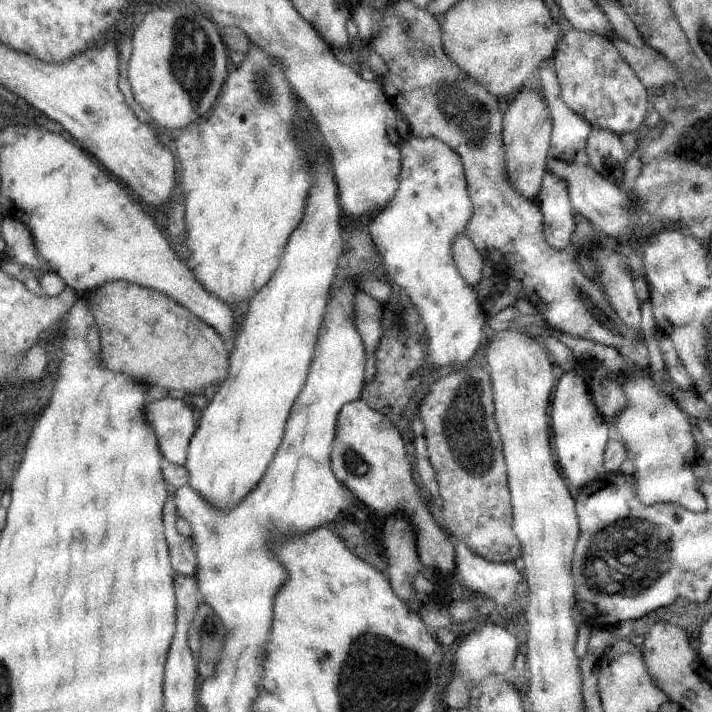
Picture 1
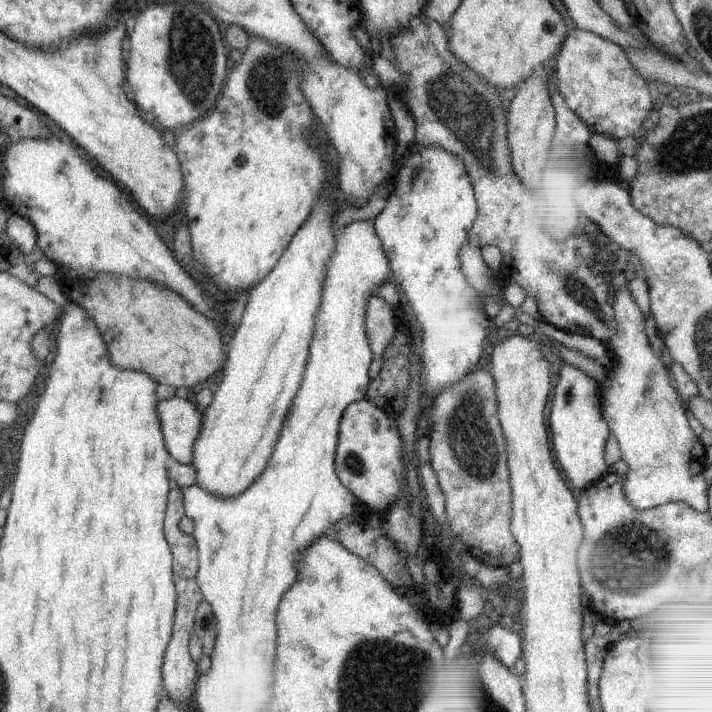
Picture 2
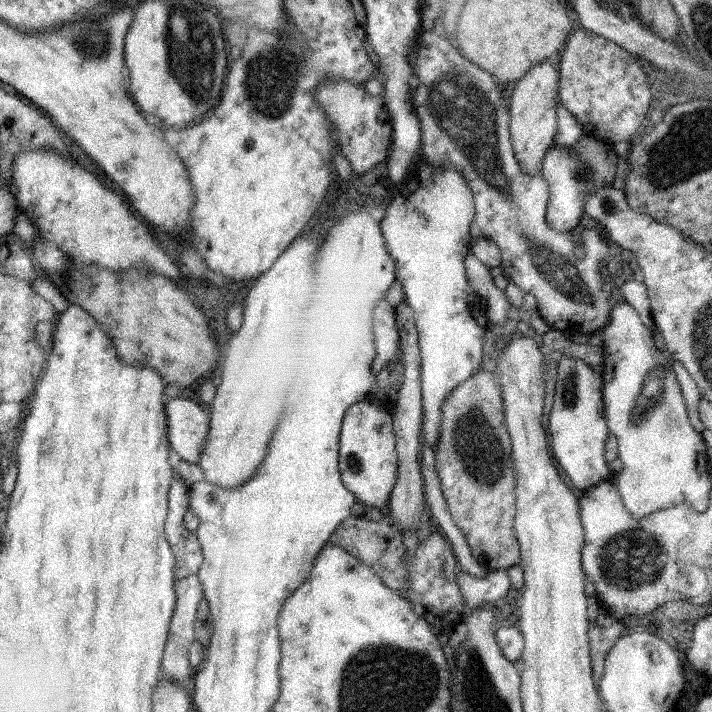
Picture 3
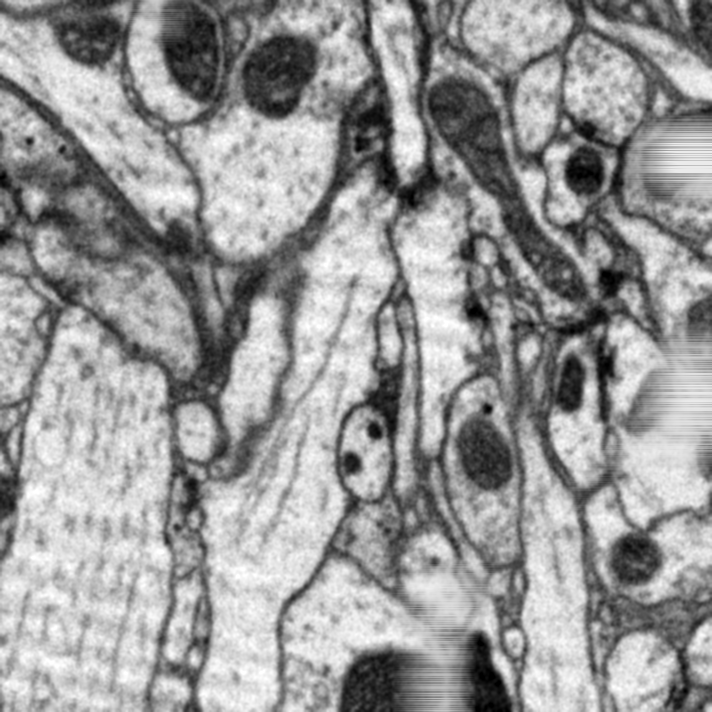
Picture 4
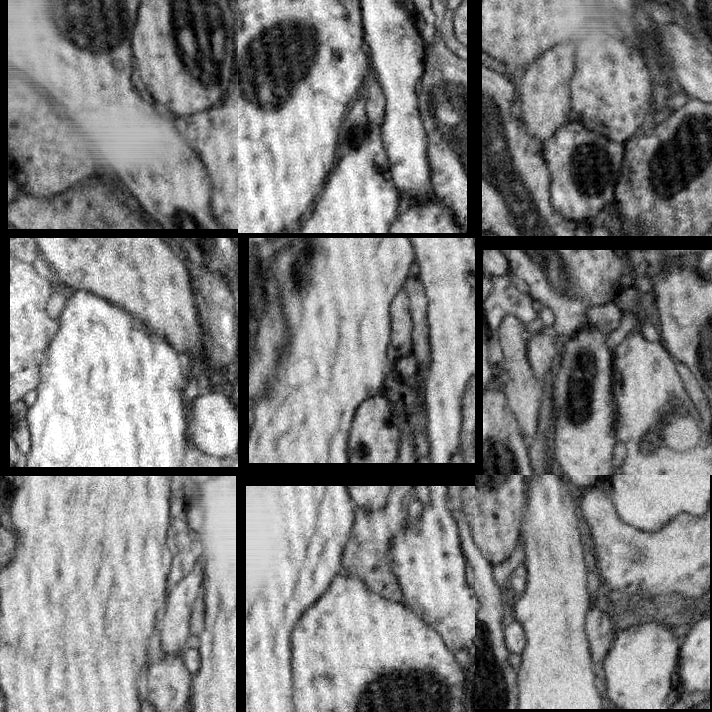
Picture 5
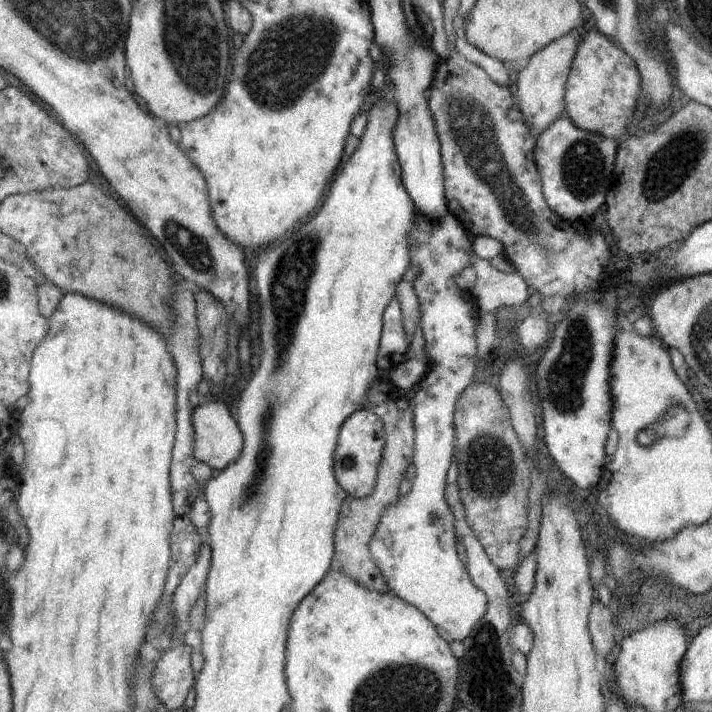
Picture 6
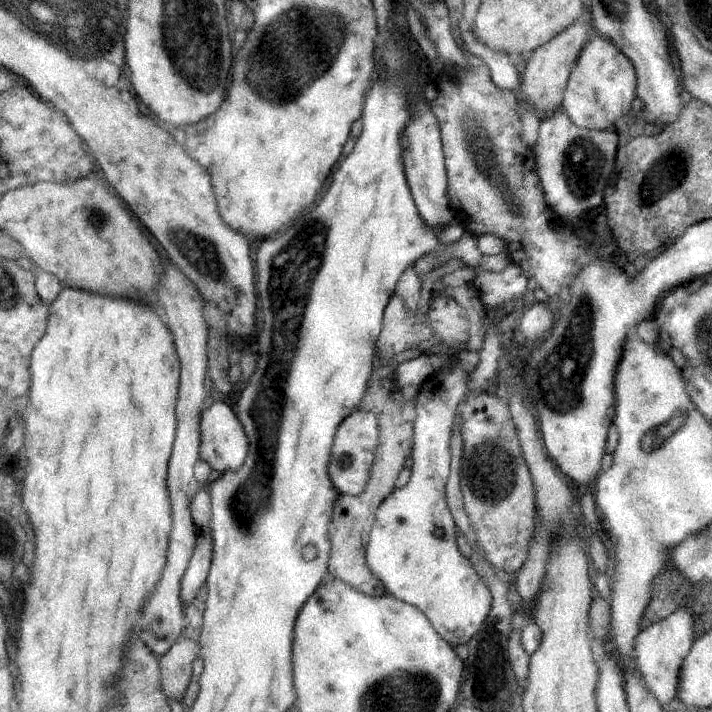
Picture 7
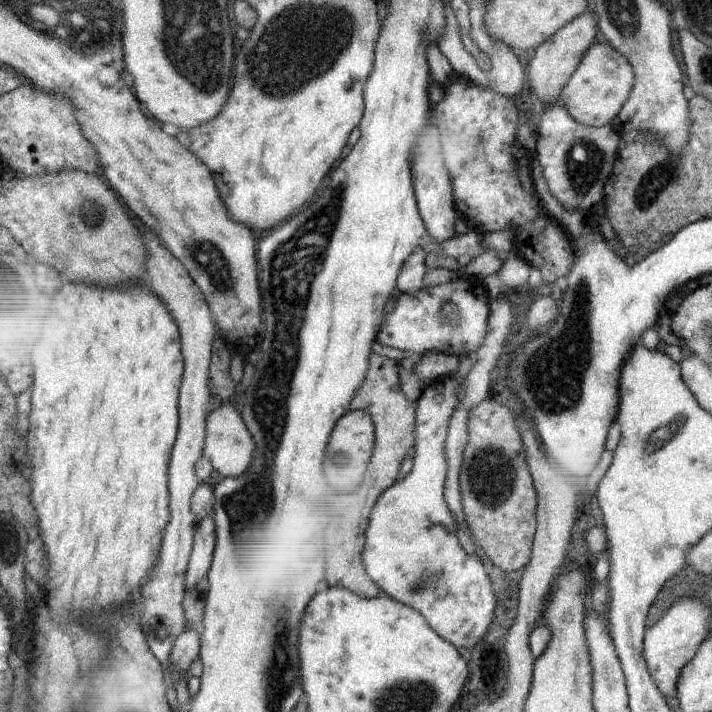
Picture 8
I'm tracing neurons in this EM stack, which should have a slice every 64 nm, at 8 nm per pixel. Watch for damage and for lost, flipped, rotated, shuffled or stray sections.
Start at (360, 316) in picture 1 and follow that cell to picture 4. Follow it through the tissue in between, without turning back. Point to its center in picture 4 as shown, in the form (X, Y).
(390, 341)

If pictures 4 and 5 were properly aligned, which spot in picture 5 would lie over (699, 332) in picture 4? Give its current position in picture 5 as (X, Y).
(707, 344)

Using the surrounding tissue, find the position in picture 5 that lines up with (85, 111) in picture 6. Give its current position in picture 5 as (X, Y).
(93, 102)

